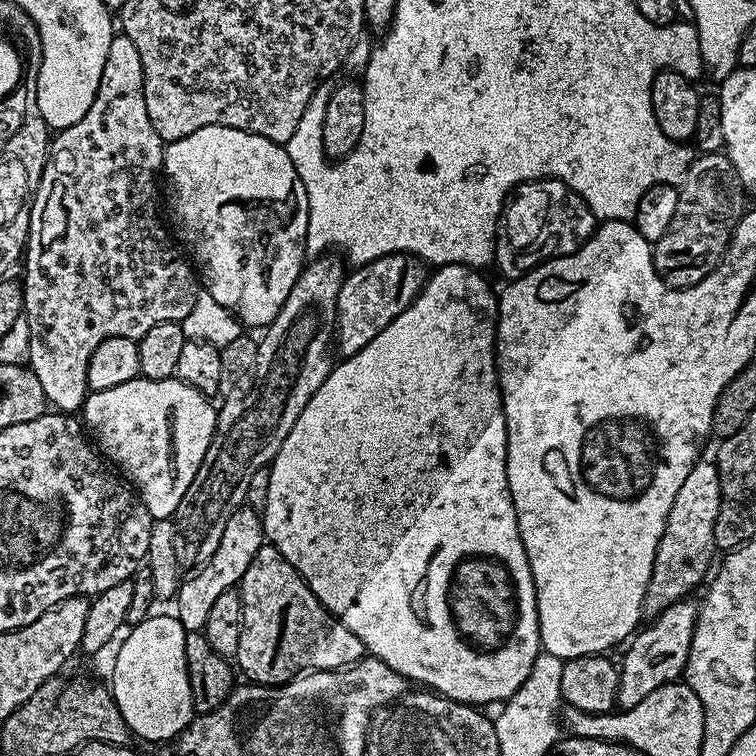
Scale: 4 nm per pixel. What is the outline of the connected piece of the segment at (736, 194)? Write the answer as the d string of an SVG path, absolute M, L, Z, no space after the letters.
M723 152L697 155L679 185L678 210L662 238L654 241L652 261L656 272L672 288L689 288L720 265L732 231L746 211L746 193L730 158Z

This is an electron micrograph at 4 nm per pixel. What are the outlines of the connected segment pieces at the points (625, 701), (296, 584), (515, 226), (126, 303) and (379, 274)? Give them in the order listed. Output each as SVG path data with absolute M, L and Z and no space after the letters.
M681 602L670 606L661 616L655 617L652 624L641 627L631 637L627 645L628 653L624 661L619 661L620 681L618 682L617 705L628 709L638 705L646 695L660 686L675 684L683 677L684 667L690 658L690 642L694 638L694 626L698 608L695 603Z
M265 542L258 550L258 554L254 554L254 562L250 562L250 566L246 566L246 574L240 580L238 591L242 598L242 638L238 638L238 650L234 657L234 664L237 669L240 668L245 672L247 679L253 684L285 684L287 680L293 680L309 670L313 672L331 672L334 668L346 668L350 664L357 664L358 661L364 659L366 653L364 651L364 643L354 634L350 634L350 630L346 630L346 626L341 620L336 619L331 612L325 608L322 601L313 594L310 586L298 574L298 570L294 566L290 566L290 562L286 562L286 558L276 549L270 542Z
M528 180L512 189L496 226L496 259L507 278L524 275L553 256L568 256L582 247L598 227L588 203L560 180Z
M123 34L113 35L112 41L110 42L110 50L106 50L106 66L102 66L102 78L98 82L98 94L94 98L94 102L90 102L90 110L86 110L86 114L82 114L82 118L78 122L74 122L74 126L61 128L51 137L48 158L45 162L42 174L40 175L40 182L36 185L36 192L32 198L32 207L27 213L28 238L26 241L26 251L22 256L22 265L24 264L24 280L22 279L22 287L24 289L24 310L22 318L28 323L28 329L30 330L30 354L28 355L27 365L34 370L34 374L38 374L38 382L42 382L42 390L46 390L46 398L48 399L49 405L51 405L53 409L59 410L61 413L76 414L83 409L84 399L87 398L90 391L88 387L88 367L90 366L90 358L94 354L94 350L98 350L98 346L102 346L102 342L106 342L106 338L121 336L122 338L130 338L131 340L139 341L140 337L146 334L146 330L150 330L150 326L158 326L162 322L179 322L184 320L186 318L186 314L190 314L190 309L193 308L194 302L196 301L196 297L198 295L198 273L195 267L193 267L190 263L189 257L181 251L178 247L177 241L170 235L165 221L164 224L160 221L160 208L156 205L156 199L160 196L160 188L162 192L162 169L164 167L165 147L166 141L160 137L158 130L154 130L154 126L150 126L150 114L146 114L142 58L138 58L138 50L134 46L134 42L130 42L130 38L128 36Z
M407 252L390 254L369 264L353 267L345 275L338 290L335 351L344 358L358 354L358 350L365 348L374 337L382 334L382 330L386 330L386 326L390 326L390 322L394 322L394 318L402 314L402 310L416 301L416 295L424 288L425 279L424 261Z

